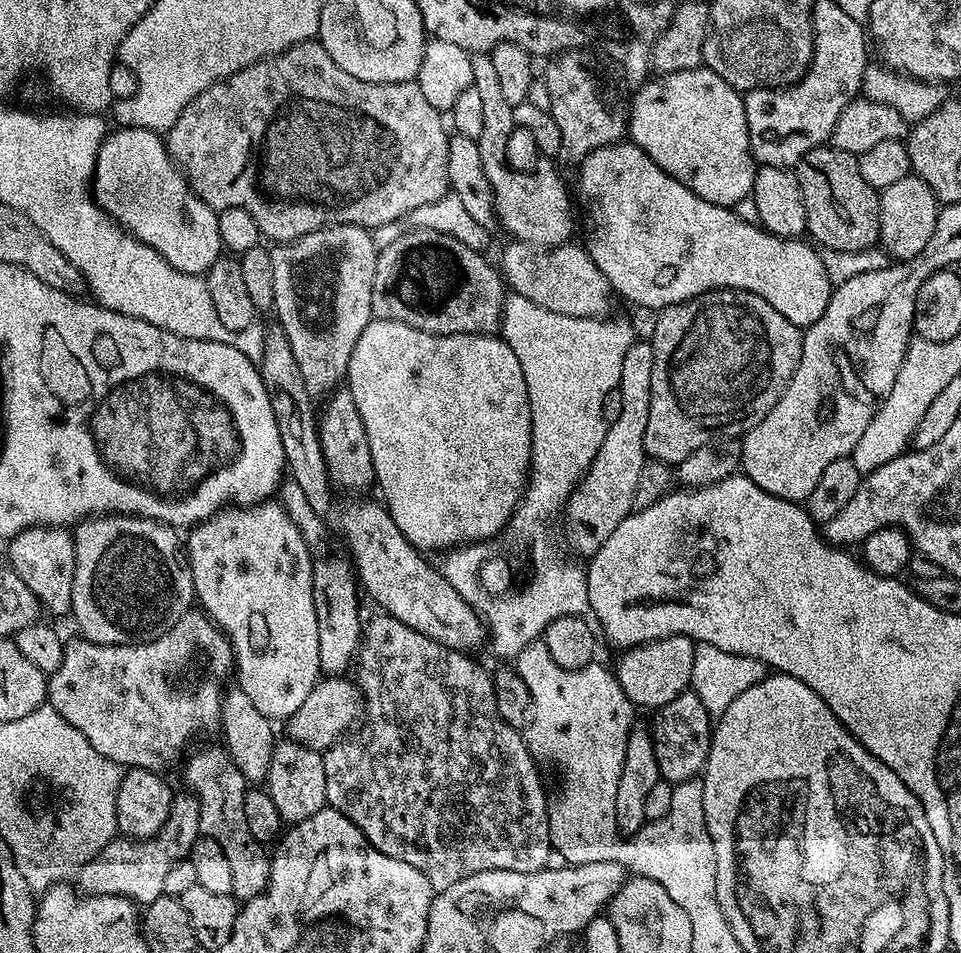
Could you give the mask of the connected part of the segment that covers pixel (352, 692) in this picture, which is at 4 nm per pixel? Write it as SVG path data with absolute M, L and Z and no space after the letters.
M329 677L317 680L306 702L302 702L302 706L298 706L298 710L294 710L294 714L288 717L287 739L323 754L333 748L345 733L357 727L366 708L364 696L360 692L359 683L344 679L348 678Z

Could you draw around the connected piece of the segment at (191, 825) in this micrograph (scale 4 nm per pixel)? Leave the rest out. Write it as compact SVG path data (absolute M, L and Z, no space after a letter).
M191 794L173 795L170 818L154 834L145 840L117 838L109 842L90 862L78 870L78 888L85 896L124 896L137 905L146 906L154 898L164 895L166 878L179 860L189 859L192 844L200 839L200 807Z

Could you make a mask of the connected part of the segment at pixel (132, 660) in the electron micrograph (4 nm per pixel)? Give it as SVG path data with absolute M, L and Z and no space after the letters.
M189 610L185 612L182 618L178 618L178 622L174 622L174 626L170 626L170 630L166 630L166 634L153 640L146 640L143 644L95 644L83 638L75 639L69 639L65 643L62 666L58 666L58 670L48 676L47 703L51 704L54 710L58 710L58 714L62 714L62 718L66 718L66 722L70 722L70 726L74 726L74 730L81 732L86 738L86 742L90 742L90 746L94 746L94 750L98 750L98 754L102 754L102 758L110 758L110 762L121 765L125 769L145 768L151 772L163 773L164 768L170 767L171 764L179 765L181 763L182 757L189 751L188 743L195 736L204 736L207 732L212 731L215 733L219 729L220 707L224 697L221 688L218 688L218 680L226 679L233 671L234 653L228 637L224 635L216 621L204 615L203 611Z

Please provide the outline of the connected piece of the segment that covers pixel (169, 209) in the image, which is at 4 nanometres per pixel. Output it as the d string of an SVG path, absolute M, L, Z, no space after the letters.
M123 126L109 131L100 147L100 159L92 173L94 199L100 208L108 213L125 232L141 240L146 246L158 250L166 262L175 268L185 270L207 270L222 255L222 245L218 234L218 215L202 198L192 192L168 152L161 133L145 128L126 128Z

